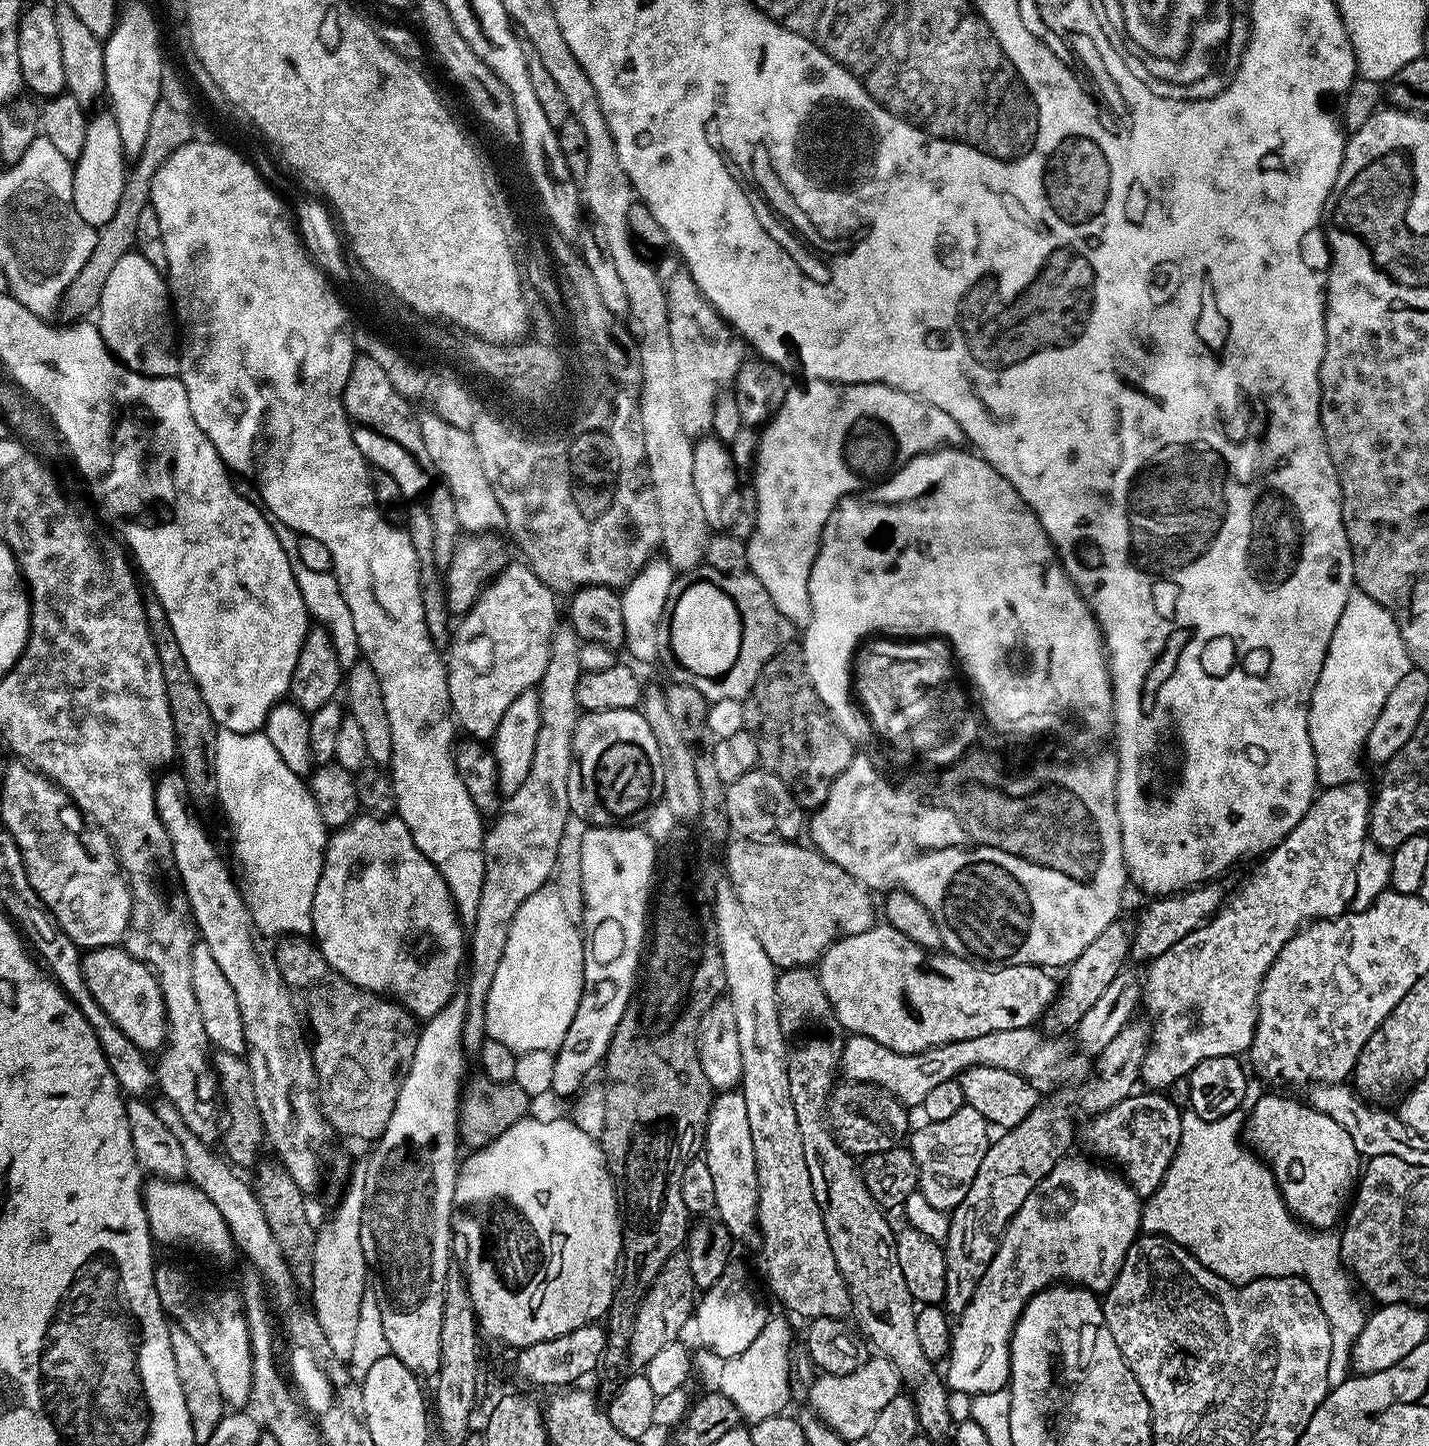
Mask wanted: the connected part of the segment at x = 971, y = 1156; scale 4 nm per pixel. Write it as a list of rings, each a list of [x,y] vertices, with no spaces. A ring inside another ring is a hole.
[[[966,1103],[958,1110],[954,1110],[950,1118],[929,1120],[921,1125],[921,1128],[917,1132],[915,1129],[910,1136],[912,1157],[918,1166],[920,1179],[918,1190],[926,1198],[926,1202],[934,1206],[934,1210],[948,1214],[958,1206],[962,1198],[965,1198],[966,1190],[970,1190],[970,1182],[974,1182],[974,1174],[978,1174],[978,1166],[982,1166],[982,1158],[990,1143],[990,1135],[988,1136],[990,1125],[986,1118],[982,1118],[982,1114],[978,1114],[978,1110],[974,1110]]]

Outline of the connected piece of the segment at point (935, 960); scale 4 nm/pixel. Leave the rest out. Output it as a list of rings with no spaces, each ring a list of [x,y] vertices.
[[[885,922],[877,923],[870,930],[853,936],[841,936],[824,951],[824,955],[818,961],[818,975],[820,985],[826,994],[826,998],[832,1007],[832,1015],[842,1027],[845,1033],[853,1036],[865,1036],[872,1038],[882,1046],[894,1050],[898,1054],[914,1054],[925,1052],[927,1048],[937,1048],[950,1042],[962,1042],[966,1038],[982,1038],[982,1034],[994,1034],[998,1030],[1018,1030],[1019,1028],[1031,1028],[1048,1011],[1049,1006],[1055,1002],[1058,995],[1058,980],[1051,971],[1040,967],[1039,964],[1019,964],[1018,966],[985,966],[964,959],[963,956],[954,956],[947,951],[928,951],[920,945],[916,945],[910,938],[900,933]]]

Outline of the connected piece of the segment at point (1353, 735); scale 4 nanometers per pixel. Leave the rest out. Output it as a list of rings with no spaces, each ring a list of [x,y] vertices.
[[[1353,591],[1346,602],[1346,610],[1342,610],[1342,618],[1338,618],[1334,638],[1330,638],[1326,662],[1322,666],[1322,674],[1318,674],[1318,682],[1314,686],[1314,694],[1308,707],[1308,729],[1310,746],[1314,750],[1316,779],[1324,788],[1350,784],[1359,777],[1356,775],[1360,772],[1364,744],[1378,718],[1378,710],[1382,710],[1386,703],[1386,694],[1394,690],[1394,685],[1402,679],[1402,674],[1408,672],[1409,667],[1408,651],[1390,610],[1374,602],[1370,594]]]

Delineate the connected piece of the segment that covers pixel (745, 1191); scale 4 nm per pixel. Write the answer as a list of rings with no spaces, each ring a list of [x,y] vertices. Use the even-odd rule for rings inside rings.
[[[723,1091],[713,1101],[711,1114],[708,1115],[707,1130],[704,1132],[702,1156],[714,1183],[715,1211],[719,1221],[725,1225],[735,1241],[746,1244],[757,1243],[759,1241],[756,1223],[759,1188],[756,1159],[746,1100],[741,1091]]]

